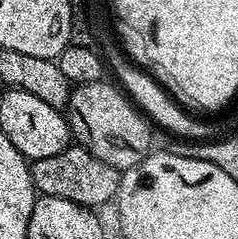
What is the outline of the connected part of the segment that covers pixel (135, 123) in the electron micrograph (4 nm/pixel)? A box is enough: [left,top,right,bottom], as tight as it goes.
[66,79,153,171]

